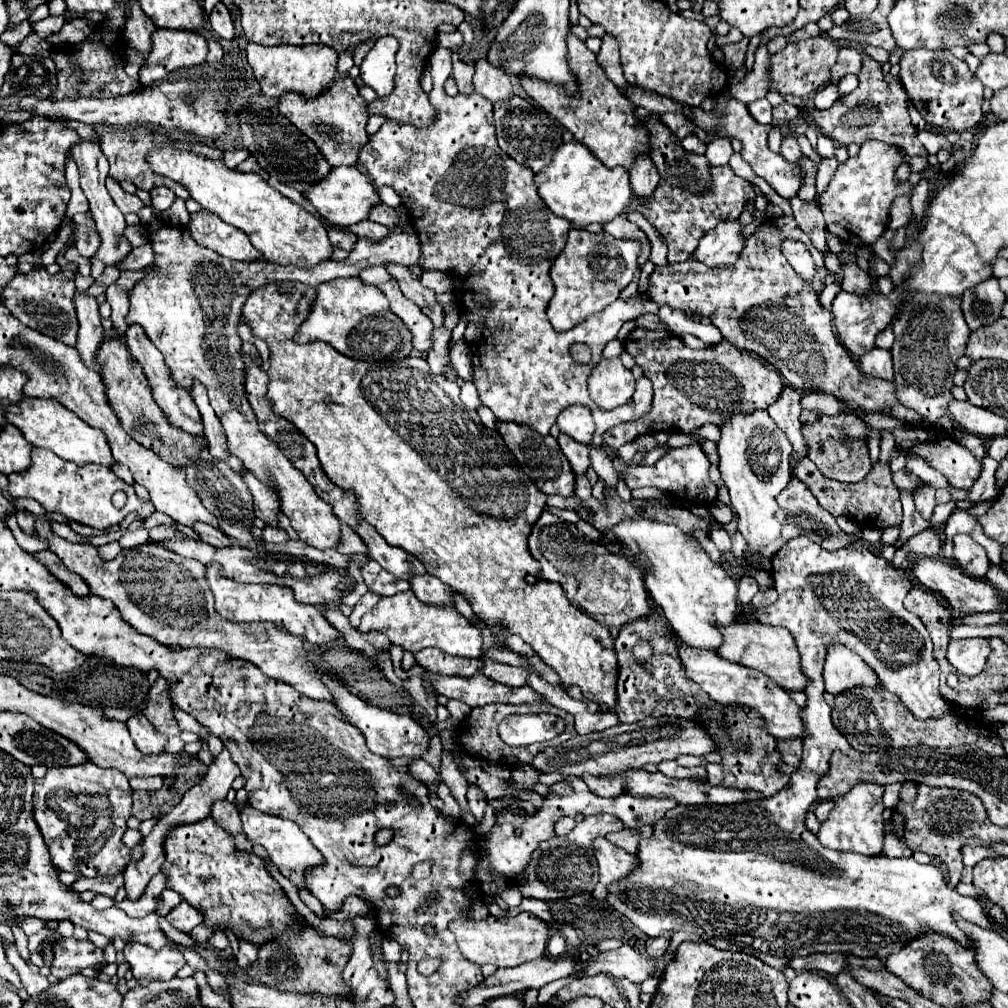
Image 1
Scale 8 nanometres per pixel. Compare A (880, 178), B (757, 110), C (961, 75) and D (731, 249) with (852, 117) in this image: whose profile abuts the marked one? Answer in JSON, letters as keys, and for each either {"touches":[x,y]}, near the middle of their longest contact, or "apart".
{"A":{"touches":[886,143]},"B":"apart","C":{"touches":[903,87]},"D":"apart"}

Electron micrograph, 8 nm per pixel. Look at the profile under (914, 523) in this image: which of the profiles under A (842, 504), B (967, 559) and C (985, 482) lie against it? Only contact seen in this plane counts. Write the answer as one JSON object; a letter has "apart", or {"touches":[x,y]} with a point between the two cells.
{"A":{"touches":[901,507]},"B":"apart","C":"apart"}

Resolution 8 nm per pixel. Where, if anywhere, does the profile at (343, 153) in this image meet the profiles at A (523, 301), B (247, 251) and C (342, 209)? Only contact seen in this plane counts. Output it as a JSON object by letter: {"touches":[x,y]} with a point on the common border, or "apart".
{"A":{"touches":[361,149]},"B":"apart","C":{"touches":[345,165]}}

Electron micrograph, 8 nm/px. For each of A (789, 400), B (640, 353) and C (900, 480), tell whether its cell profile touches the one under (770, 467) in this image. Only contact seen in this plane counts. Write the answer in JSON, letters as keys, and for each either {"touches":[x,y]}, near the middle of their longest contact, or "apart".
{"A":{"touches":[781,431]},"B":{"touches":[743,413]},"C":"apart"}

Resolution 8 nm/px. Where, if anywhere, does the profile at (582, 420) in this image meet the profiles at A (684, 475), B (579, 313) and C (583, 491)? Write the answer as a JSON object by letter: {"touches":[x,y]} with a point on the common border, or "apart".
{"A":"apart","B":"apart","C":"apart"}

